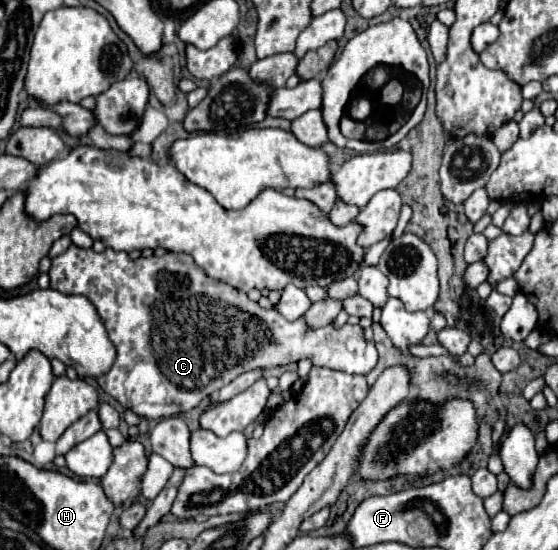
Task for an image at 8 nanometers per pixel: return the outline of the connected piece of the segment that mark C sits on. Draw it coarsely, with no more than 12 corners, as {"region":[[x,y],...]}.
{"region":[[77,246],[119,356],[97,384],[139,418],[309,358],[367,374],[361,326],[311,328],[181,252]]}

